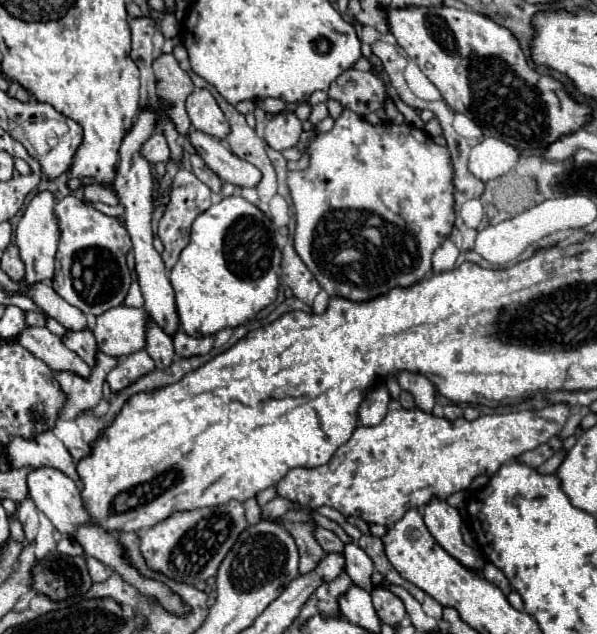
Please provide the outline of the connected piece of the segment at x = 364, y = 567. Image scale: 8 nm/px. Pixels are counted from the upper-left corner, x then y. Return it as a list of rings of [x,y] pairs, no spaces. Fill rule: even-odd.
[[[346,543],[344,545],[344,557],[346,557],[346,573],[350,575],[350,579],[358,587],[362,587],[366,591],[372,591],[374,585],[370,583],[370,575],[374,571],[374,567],[372,567],[370,557],[356,543]]]

